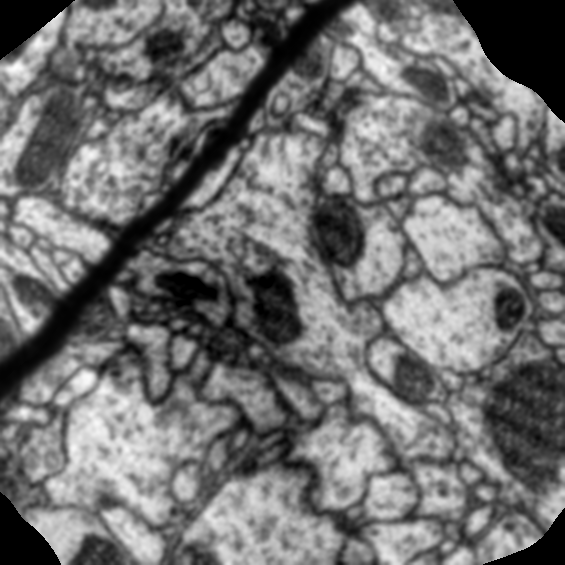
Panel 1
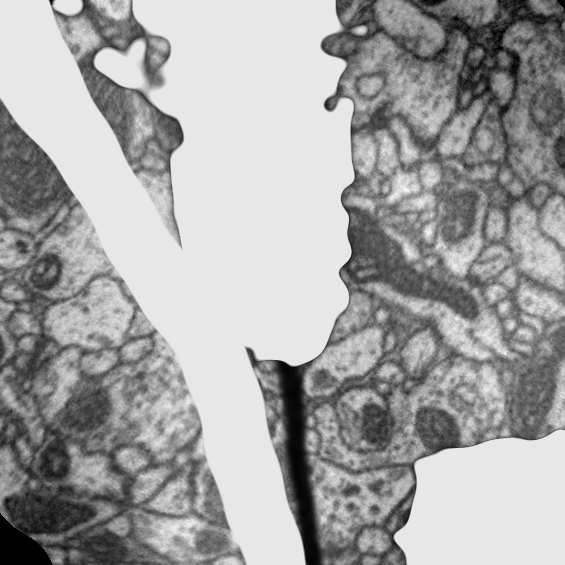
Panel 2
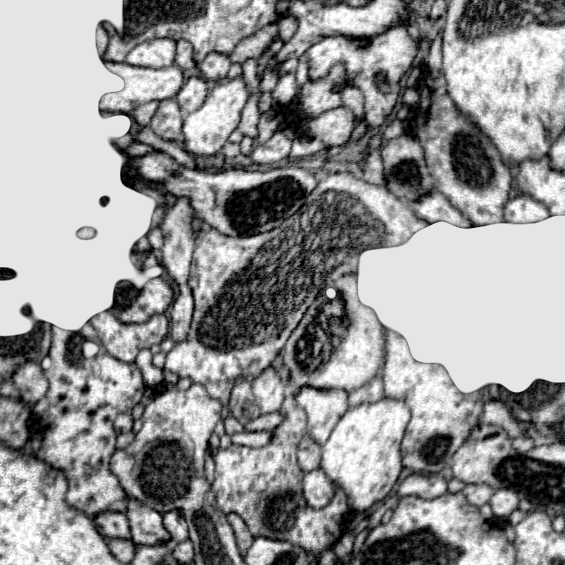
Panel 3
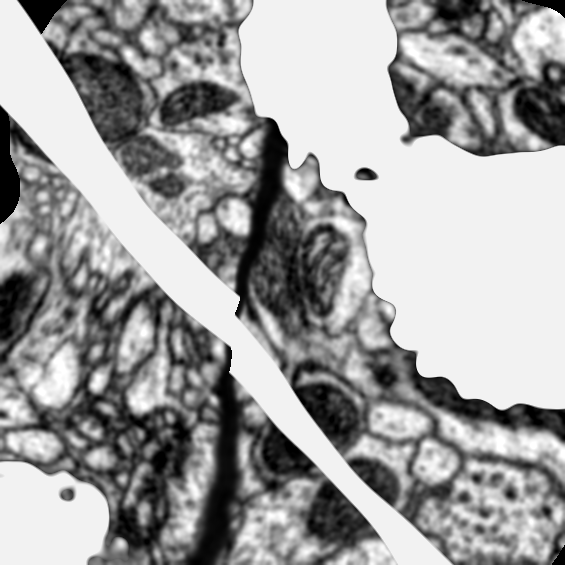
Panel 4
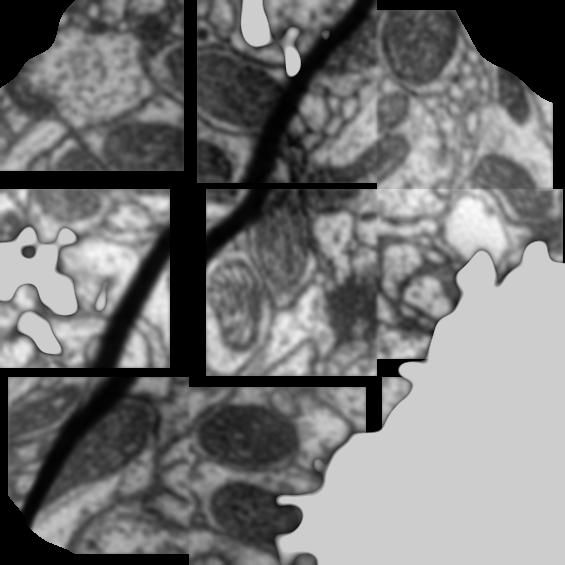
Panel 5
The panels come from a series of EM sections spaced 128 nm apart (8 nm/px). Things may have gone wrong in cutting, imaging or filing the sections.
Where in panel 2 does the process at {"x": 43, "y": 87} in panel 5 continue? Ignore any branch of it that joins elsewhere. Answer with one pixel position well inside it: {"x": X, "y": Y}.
{"x": 134, "y": 461}

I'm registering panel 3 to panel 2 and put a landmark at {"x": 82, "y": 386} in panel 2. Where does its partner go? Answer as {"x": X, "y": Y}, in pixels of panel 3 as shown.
{"x": 303, "y": 514}

